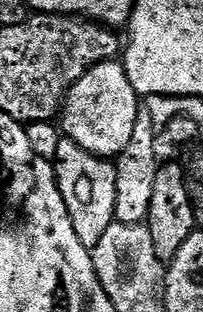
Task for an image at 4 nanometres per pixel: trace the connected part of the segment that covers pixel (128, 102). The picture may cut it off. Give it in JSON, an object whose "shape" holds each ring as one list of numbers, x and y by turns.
{"shape":[[116,59,105,60,89,68,72,88,63,96,65,113,61,116,60,127,70,141,81,149,82,153,98,158,113,158,121,153,129,141,133,120,139,107,137,91,125,73,124,63]]}

